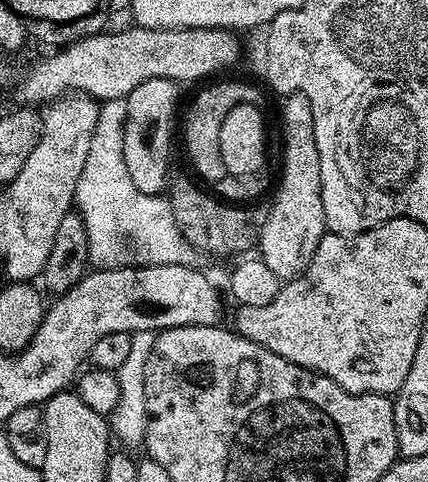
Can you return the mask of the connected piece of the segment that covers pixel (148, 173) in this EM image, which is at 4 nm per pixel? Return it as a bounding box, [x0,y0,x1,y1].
[122,80,180,196]

